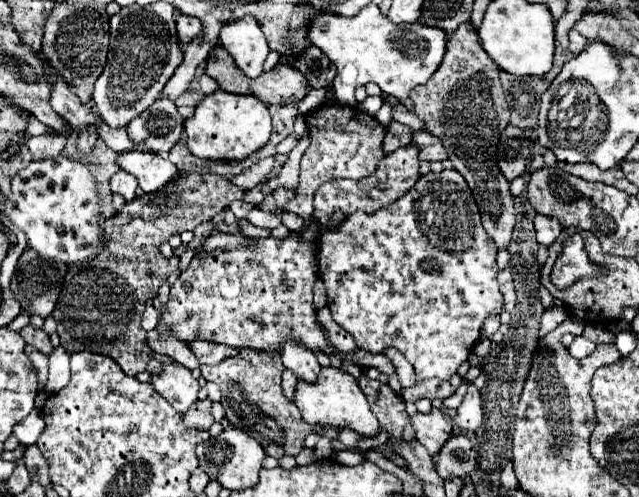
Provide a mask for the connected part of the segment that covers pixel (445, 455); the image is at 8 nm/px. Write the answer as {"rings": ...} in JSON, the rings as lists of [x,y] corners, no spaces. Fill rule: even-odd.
{"rings":[[[453,435],[437,453],[437,471],[447,477],[469,477],[477,465],[477,451],[469,437]]]}

